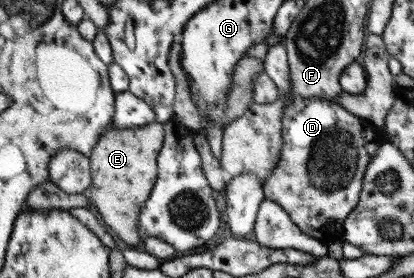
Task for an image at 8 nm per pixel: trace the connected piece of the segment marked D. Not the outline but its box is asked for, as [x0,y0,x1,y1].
[263,44,387,245]

